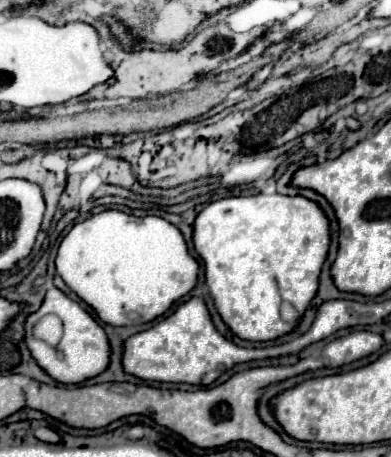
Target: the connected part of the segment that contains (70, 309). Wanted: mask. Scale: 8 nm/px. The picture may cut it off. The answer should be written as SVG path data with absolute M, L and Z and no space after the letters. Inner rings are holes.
M51 288L45 296L45 302L43 306L31 314L25 322L25 328L33 328L45 314L57 314L63 324L65 324L65 334L57 346L57 352L63 354L61 360L43 360L43 348L37 344L35 350L31 350L33 358L37 360L37 364L51 376L55 378L57 382L63 382L63 384L81 384L89 378L95 378L99 376L101 372L105 372L109 368L109 356L111 356L111 346L109 346L109 338L103 330L101 324L97 324L97 320L85 310L81 308L75 300L71 300L69 296L65 296L61 290L57 288Z

